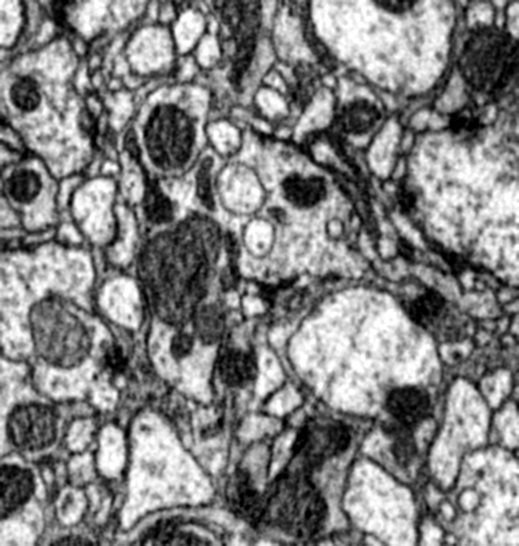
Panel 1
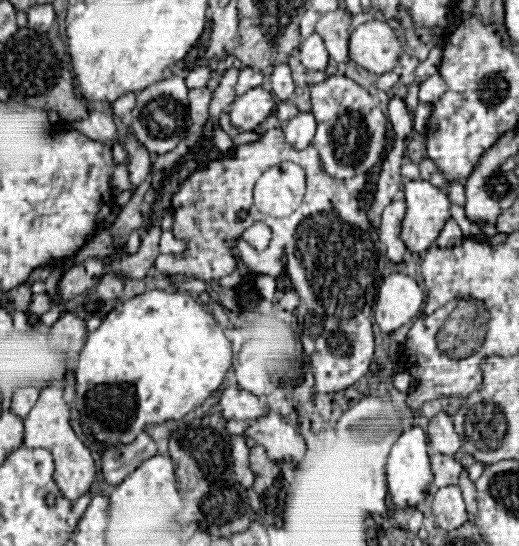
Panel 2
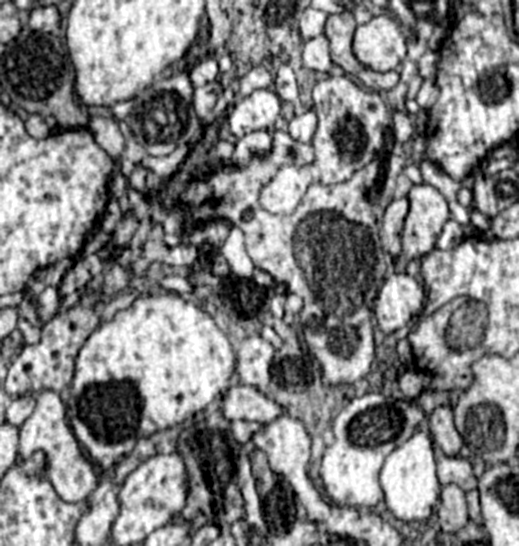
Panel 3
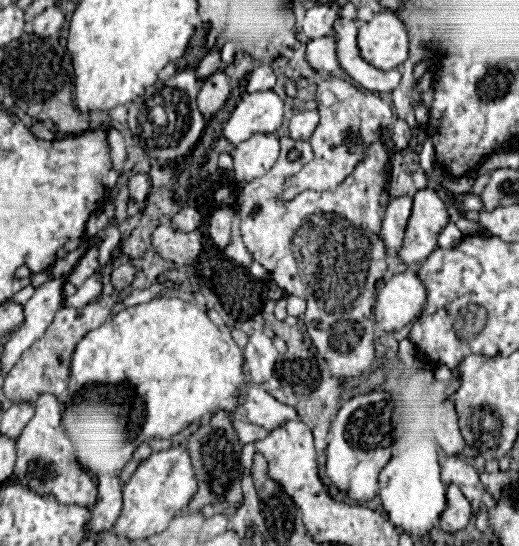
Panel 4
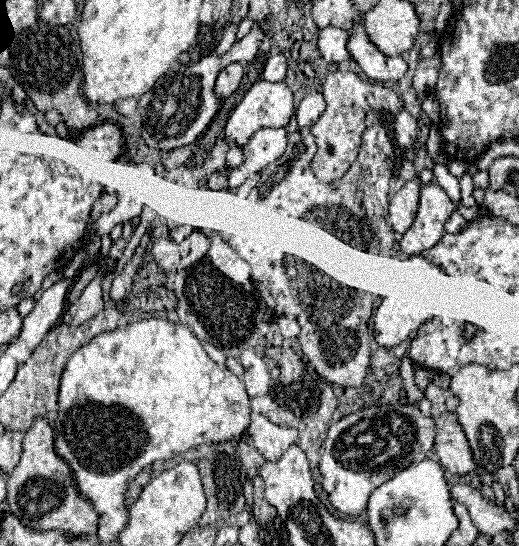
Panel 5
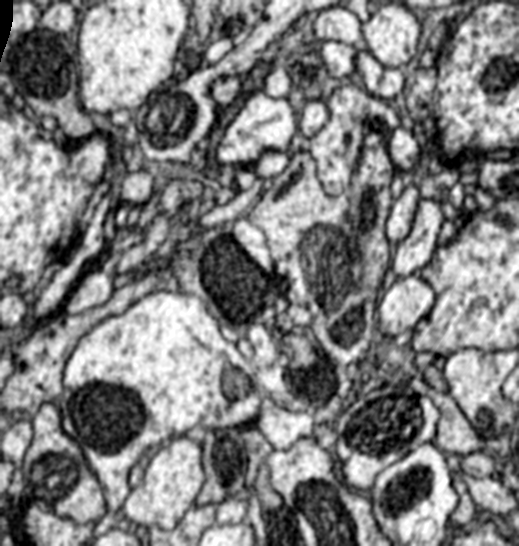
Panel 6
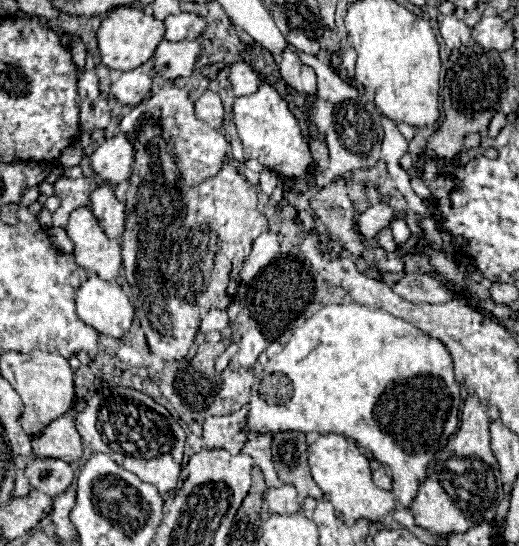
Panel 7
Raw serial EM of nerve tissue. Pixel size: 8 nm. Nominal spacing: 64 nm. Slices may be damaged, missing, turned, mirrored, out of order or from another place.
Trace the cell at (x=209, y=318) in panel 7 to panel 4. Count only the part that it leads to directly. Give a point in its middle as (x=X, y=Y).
(x=296, y=306)

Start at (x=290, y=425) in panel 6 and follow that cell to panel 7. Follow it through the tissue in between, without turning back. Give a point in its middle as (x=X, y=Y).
(x=228, y=432)

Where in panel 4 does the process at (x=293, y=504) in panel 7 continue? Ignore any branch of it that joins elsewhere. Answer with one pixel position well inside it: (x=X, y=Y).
(x=217, y=525)

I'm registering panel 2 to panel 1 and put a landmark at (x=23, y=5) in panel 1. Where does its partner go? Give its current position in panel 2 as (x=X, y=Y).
(x=495, y=5)

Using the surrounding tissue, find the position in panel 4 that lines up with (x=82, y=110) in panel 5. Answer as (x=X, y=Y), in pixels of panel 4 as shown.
(x=73, y=121)

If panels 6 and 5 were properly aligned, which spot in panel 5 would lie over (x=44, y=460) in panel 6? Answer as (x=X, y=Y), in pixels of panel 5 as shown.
(x=32, y=484)

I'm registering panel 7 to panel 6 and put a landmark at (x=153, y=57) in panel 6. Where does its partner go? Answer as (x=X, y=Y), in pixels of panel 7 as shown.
(x=371, y=58)

